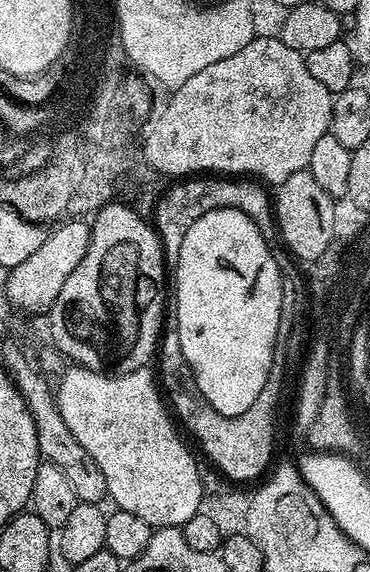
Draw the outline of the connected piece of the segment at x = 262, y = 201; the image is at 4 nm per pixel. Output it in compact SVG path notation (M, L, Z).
M184 178L173 184L176 185L166 189L164 197L157 202L156 220L154 219L156 235L160 237L160 247L164 249L165 269L175 270L178 266L178 250L182 246L182 238L186 238L186 230L190 230L190 226L194 226L202 214L210 214L210 210L237 208L254 221L265 240L278 235L274 204L270 192L267 192L269 189L255 179Z

